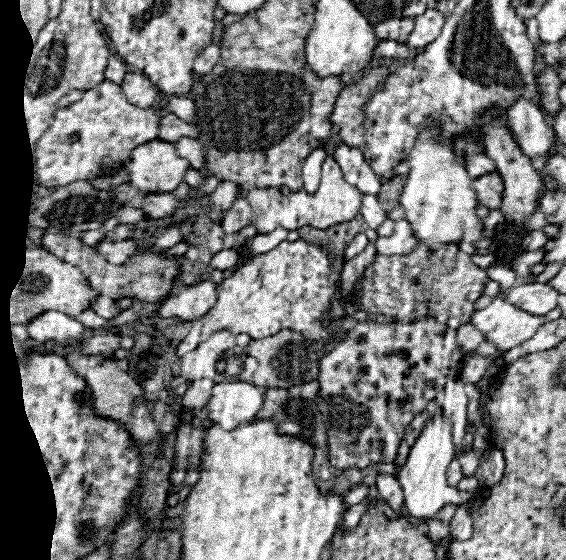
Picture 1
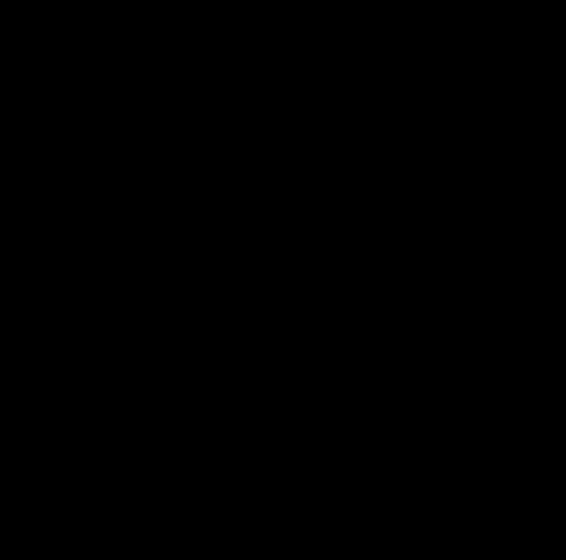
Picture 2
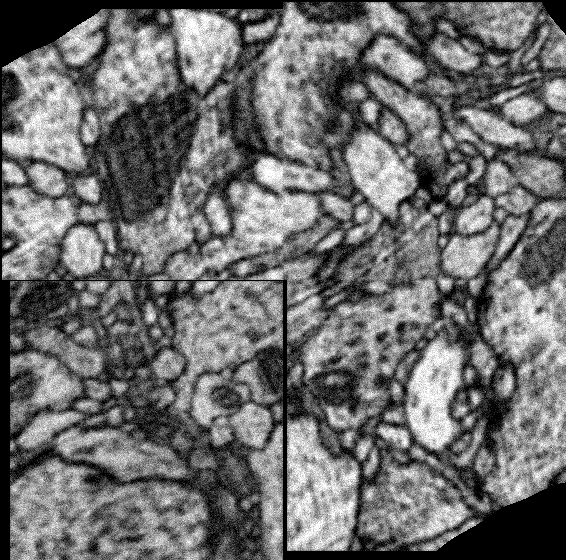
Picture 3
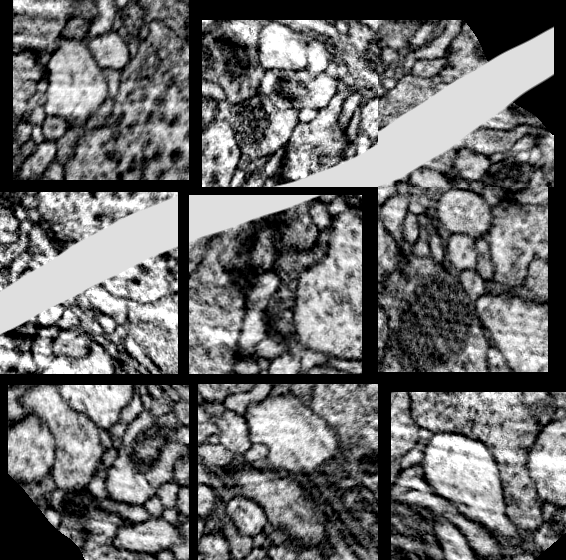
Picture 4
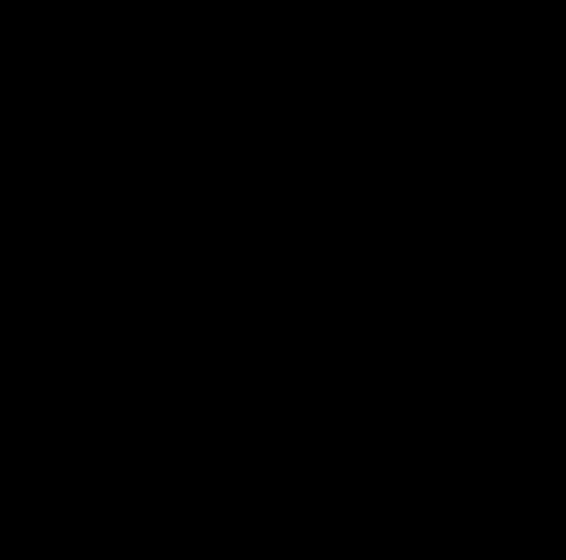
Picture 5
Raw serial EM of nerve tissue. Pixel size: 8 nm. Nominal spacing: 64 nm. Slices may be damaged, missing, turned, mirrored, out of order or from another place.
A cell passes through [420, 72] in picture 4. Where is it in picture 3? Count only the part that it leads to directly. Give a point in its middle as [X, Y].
[101, 391]

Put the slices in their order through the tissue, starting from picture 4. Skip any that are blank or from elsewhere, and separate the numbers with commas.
4, 1, 3

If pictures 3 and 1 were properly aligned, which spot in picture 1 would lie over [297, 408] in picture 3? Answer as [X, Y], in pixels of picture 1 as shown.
[298, 420]

